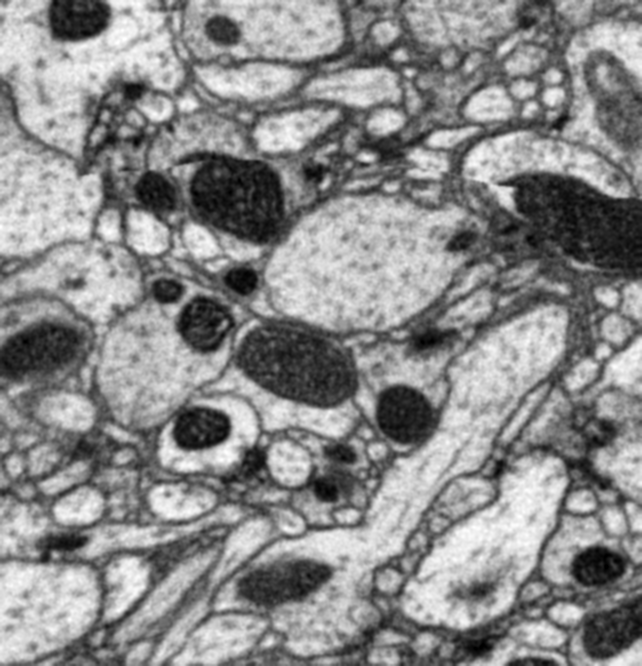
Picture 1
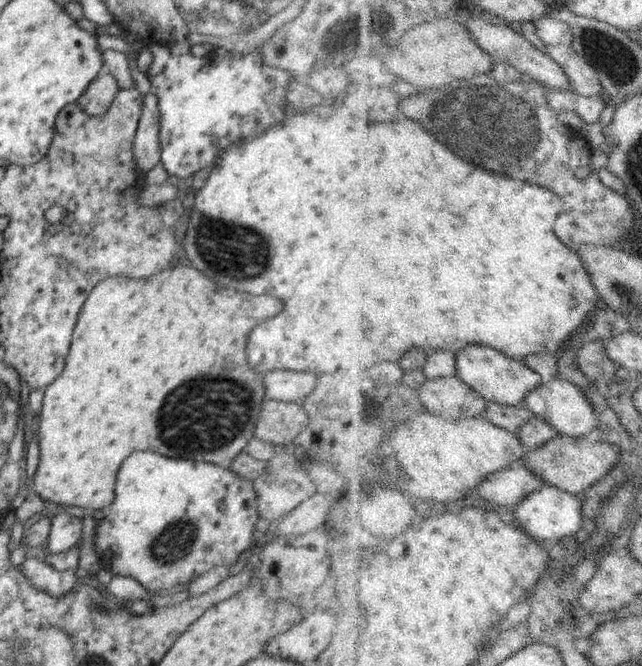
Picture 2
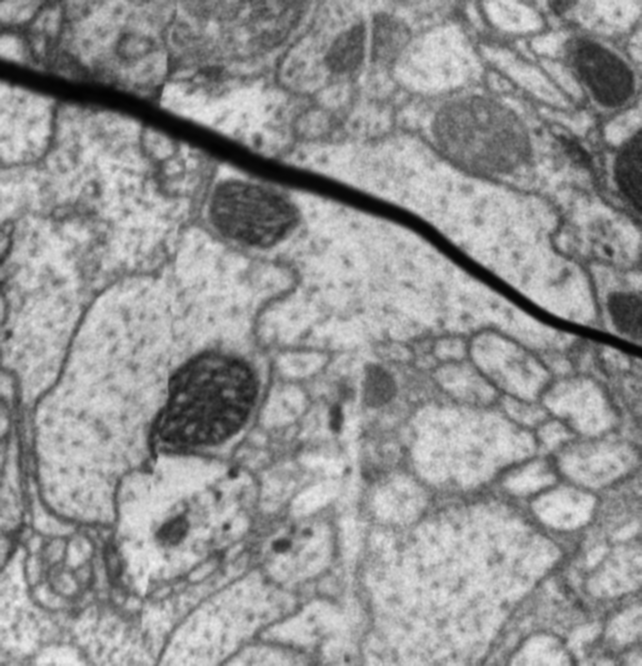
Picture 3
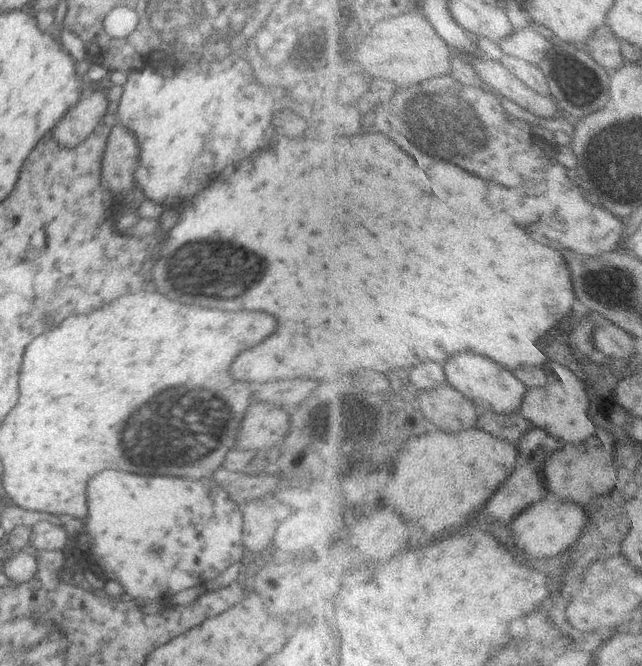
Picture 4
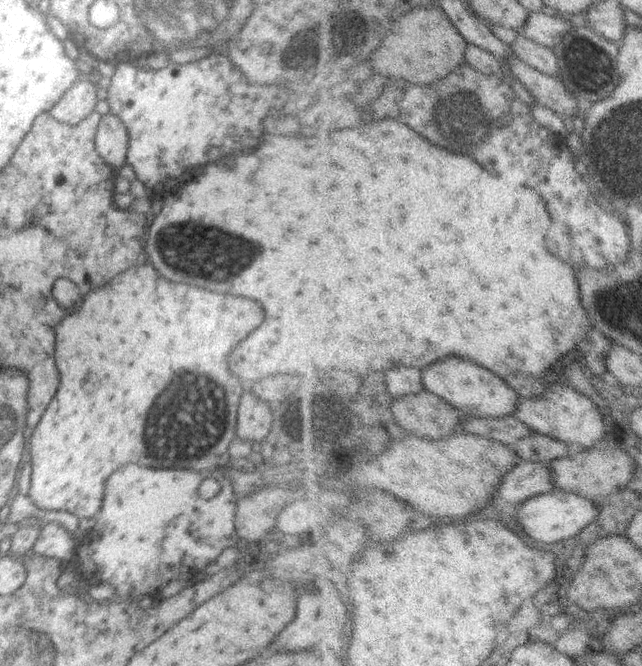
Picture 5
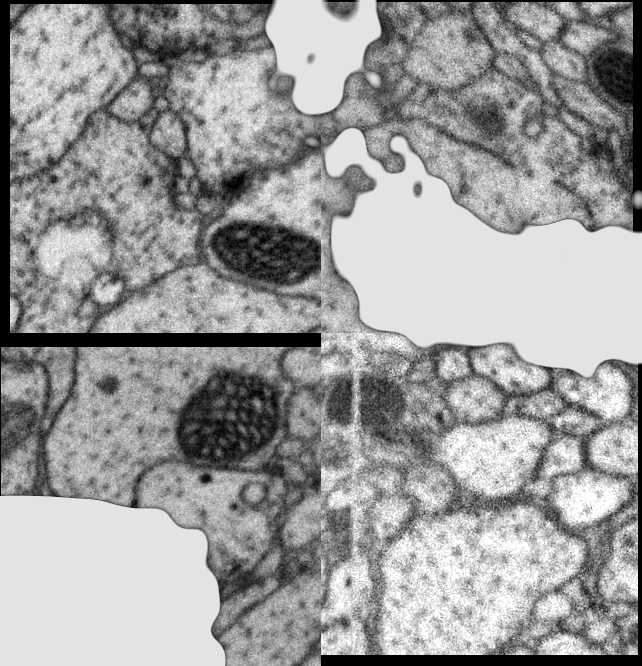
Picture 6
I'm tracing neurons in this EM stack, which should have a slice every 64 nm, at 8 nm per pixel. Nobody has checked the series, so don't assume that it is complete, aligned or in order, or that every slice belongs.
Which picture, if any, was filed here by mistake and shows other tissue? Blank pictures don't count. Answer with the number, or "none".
1

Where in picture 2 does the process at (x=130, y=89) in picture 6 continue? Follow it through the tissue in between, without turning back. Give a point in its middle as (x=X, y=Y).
(x=99, y=97)

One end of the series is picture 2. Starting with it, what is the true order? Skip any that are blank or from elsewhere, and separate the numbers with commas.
2, 3, 4, 5, 6

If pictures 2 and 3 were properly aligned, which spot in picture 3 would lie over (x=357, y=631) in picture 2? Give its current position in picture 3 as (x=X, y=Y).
(x=353, y=633)

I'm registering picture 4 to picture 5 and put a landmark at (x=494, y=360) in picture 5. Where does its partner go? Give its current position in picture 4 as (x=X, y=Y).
(x=507, y=354)

